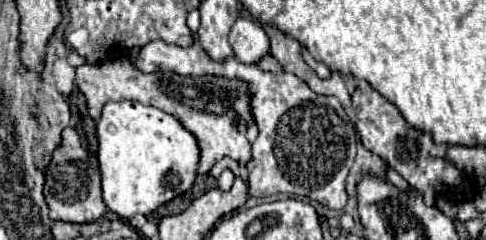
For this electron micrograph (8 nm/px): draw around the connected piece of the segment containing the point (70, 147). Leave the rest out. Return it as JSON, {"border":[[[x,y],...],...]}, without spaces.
{"border":[[[66,128],[62,132],[62,146],[54,152],[48,172],[46,172],[44,196],[50,206],[52,220],[84,224],[84,222],[94,222],[108,212],[104,200],[102,200],[98,158],[82,144],[82,138],[74,128]]]}

